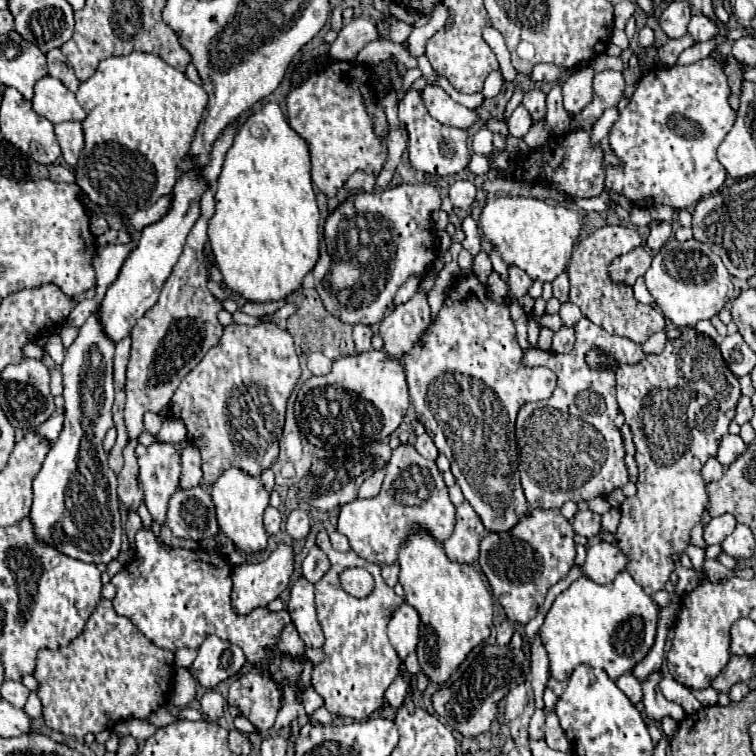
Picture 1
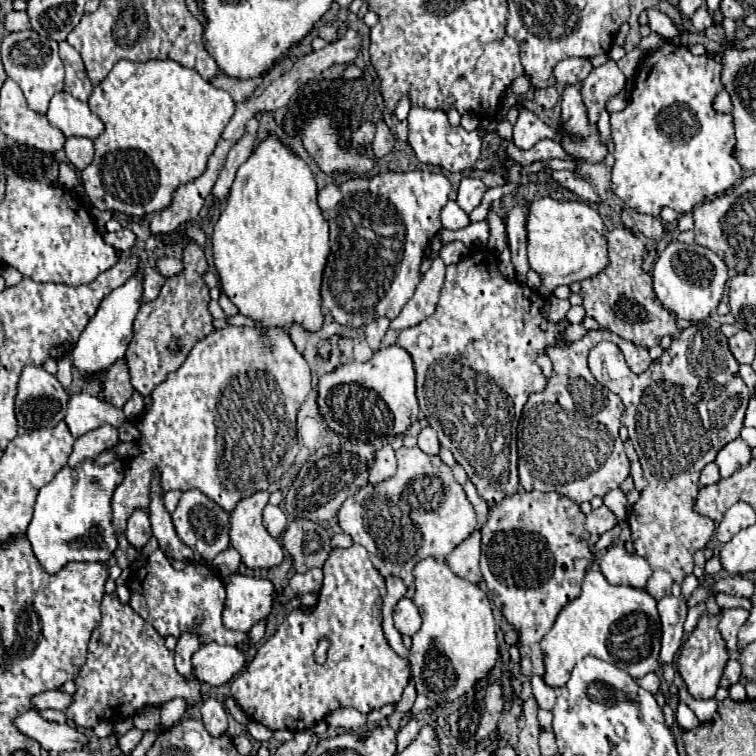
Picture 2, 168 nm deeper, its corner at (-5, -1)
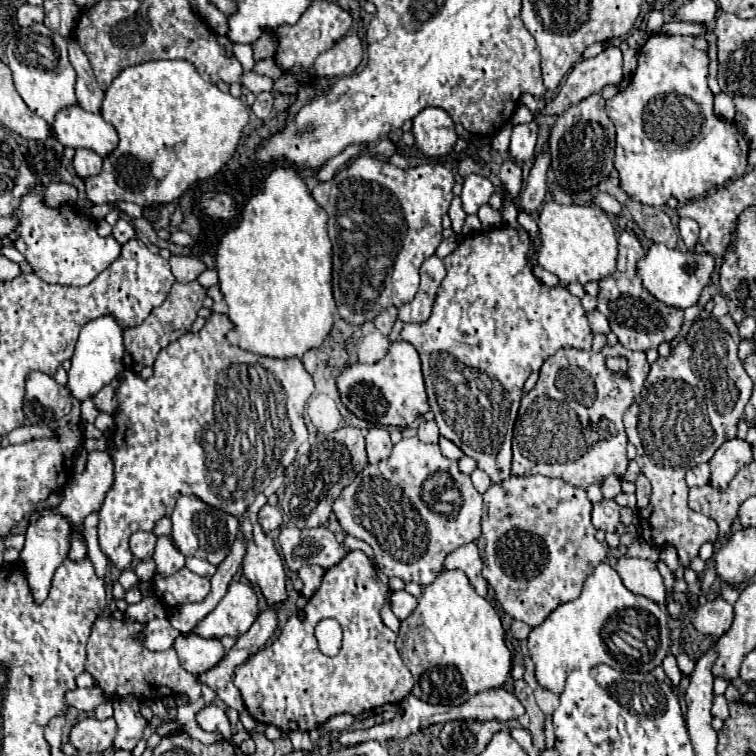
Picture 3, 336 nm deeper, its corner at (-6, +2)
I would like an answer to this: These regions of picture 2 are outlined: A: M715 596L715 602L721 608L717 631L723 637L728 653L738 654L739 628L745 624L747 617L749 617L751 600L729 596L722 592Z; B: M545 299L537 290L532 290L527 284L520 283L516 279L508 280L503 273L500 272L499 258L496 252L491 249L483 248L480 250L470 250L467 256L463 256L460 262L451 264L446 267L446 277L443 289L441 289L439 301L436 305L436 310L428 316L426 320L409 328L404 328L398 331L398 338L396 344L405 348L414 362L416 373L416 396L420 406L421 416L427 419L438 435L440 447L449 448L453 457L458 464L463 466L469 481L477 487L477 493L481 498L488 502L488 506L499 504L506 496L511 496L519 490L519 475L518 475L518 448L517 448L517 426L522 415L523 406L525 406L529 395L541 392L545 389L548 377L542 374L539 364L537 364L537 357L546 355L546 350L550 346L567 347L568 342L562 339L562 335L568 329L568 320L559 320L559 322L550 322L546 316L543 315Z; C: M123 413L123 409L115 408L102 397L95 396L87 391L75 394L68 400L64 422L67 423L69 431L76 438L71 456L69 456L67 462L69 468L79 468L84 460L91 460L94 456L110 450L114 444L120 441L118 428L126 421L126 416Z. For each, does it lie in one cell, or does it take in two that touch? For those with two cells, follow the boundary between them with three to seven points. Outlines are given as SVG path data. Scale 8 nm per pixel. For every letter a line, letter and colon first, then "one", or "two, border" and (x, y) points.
A: two, border (721, 608), (739, 606), (747, 611)
B: one
C: two, border (117, 429), (113, 425), (105, 423), (76, 438)

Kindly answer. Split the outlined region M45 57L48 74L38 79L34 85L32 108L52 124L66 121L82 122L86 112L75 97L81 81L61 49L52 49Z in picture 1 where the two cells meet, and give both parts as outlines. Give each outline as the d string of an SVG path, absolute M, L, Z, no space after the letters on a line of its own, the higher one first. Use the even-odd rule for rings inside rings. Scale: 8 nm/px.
M52 49L52 51L45 54L45 57L47 61L48 74L59 81L62 81L70 91L76 94L76 90L81 81L78 80L73 67L69 65L69 61L62 54L61 49Z
M49 74L38 79L31 99L32 108L38 115L46 117L52 124L66 121L82 122L86 112L68 87Z

